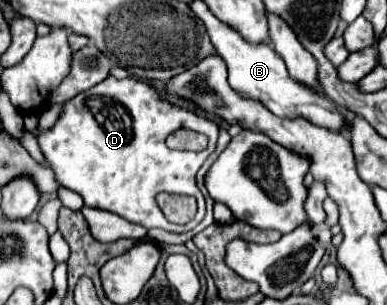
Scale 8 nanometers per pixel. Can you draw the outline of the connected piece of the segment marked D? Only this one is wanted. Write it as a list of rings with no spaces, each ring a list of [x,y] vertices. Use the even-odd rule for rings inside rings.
[[[111,76],[111,78],[103,80],[101,84],[93,86],[91,90],[85,90],[85,92],[77,94],[75,98],[71,98],[69,102],[65,102],[63,112],[61,112],[59,120],[55,122],[55,126],[49,128],[47,132],[41,132],[37,136],[37,142],[39,142],[39,148],[41,148],[49,168],[55,172],[55,180],[61,182],[61,186],[77,192],[85,200],[85,206],[109,210],[109,212],[119,214],[121,218],[125,218],[129,222],[145,226],[145,228],[163,228],[169,232],[187,232],[187,230],[195,228],[205,216],[205,200],[203,200],[201,190],[197,188],[197,172],[203,166],[203,162],[211,156],[211,152],[215,150],[217,136],[219,136],[219,126],[215,124],[215,120],[211,120],[209,116],[197,114],[185,106],[171,104],[149,82],[143,82],[139,78],[119,80],[119,78]],[[179,128],[187,128],[187,130],[195,130],[195,132],[205,134],[209,138],[207,150],[203,150],[203,152],[169,150],[165,146],[165,138]],[[159,192],[193,194],[197,198],[197,204],[199,204],[199,210],[197,210],[193,222],[189,222],[185,226],[171,224],[155,202],[155,196]]]

